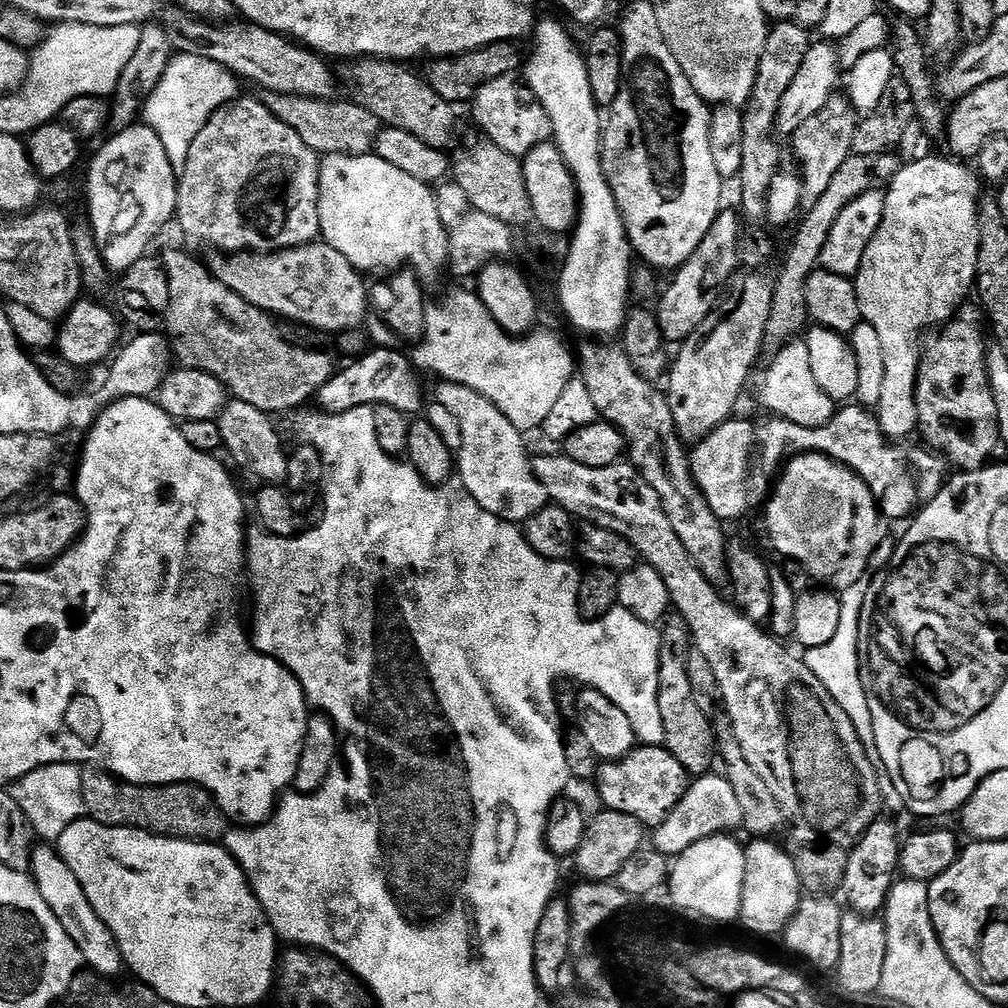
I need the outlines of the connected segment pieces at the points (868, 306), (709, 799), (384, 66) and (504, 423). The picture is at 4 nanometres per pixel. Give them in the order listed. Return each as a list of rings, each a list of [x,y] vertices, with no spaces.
[[[928,156],[925,160],[905,163],[901,167],[900,173],[887,185],[882,222],[874,238],[870,238],[870,246],[866,246],[866,254],[862,254],[862,266],[854,277],[862,320],[874,326],[879,341],[882,342],[886,374],[883,375],[882,394],[875,406],[874,415],[879,420],[884,435],[893,442],[901,442],[918,428],[916,379],[922,355],[920,335],[927,328],[935,329],[953,319],[976,283],[982,180],[972,168],[970,170],[964,165],[967,163],[956,158],[947,159]]]
[[[709,774],[695,777],[689,783],[688,789],[684,791],[683,798],[678,802],[678,806],[674,806],[674,810],[661,824],[655,825],[653,832],[656,833],[653,836],[651,833],[650,840],[654,848],[662,855],[667,858],[675,858],[681,856],[686,850],[690,850],[690,846],[694,846],[694,842],[702,842],[702,838],[731,833],[736,830],[732,828],[739,829],[741,825],[742,810],[738,807],[738,797],[734,795],[734,786],[730,786],[728,777],[723,774]]]
[[[360,58],[348,72],[348,80],[356,84],[355,103],[360,104],[370,114],[374,114],[381,125],[406,130],[432,148],[448,150],[453,147],[452,139],[456,136],[456,116],[453,105],[446,103],[428,85],[423,75],[415,76],[411,67],[395,60],[374,60]]]
[[[461,384],[437,385],[435,403],[446,406],[462,430],[462,446],[454,453],[458,483],[482,510],[490,510],[490,514],[510,524],[523,525],[550,502],[545,486],[532,472],[532,460],[524,445],[525,433],[519,432],[490,398],[482,398],[482,394]]]

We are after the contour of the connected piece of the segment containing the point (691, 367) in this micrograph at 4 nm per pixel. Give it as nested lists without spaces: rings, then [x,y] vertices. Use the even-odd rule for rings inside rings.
[[[748,270],[743,274],[733,276],[732,283],[726,289],[726,295],[717,304],[716,309],[709,314],[706,322],[690,334],[690,338],[679,345],[680,352],[674,356],[670,371],[667,373],[668,388],[666,395],[670,402],[670,410],[674,414],[676,429],[680,439],[689,445],[695,446],[702,438],[706,438],[718,426],[722,426],[726,421],[733,419],[736,403],[740,400],[740,395],[744,392],[744,387],[748,384],[748,375],[752,372],[752,367],[756,364],[760,352],[765,349],[764,335],[766,334],[766,322],[770,322],[770,302],[772,301],[773,281],[768,280],[756,270]]]

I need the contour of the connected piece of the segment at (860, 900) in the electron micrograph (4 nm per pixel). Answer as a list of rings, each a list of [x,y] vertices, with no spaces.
[[[877,818],[864,831],[863,836],[851,845],[846,862],[846,878],[842,889],[843,899],[848,899],[847,907],[863,916],[874,916],[884,911],[884,903],[900,872],[901,837],[896,837],[896,828],[885,818]]]

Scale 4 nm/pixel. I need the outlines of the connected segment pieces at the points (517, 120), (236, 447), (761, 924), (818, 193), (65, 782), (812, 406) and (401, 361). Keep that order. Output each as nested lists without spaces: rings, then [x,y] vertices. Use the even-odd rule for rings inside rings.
[[[515,75],[494,78],[494,82],[486,82],[477,90],[475,98],[470,102],[472,116],[476,124],[485,132],[487,139],[494,146],[506,150],[506,154],[523,158],[534,146],[549,143],[553,139],[552,123],[546,110],[536,101],[531,88],[516,81]]]
[[[229,399],[225,409],[218,417],[221,430],[223,451],[232,455],[232,460],[244,472],[264,480],[265,485],[280,486],[288,479],[286,468],[288,466],[288,452],[272,425],[273,417],[269,413],[258,410],[258,406],[250,406],[250,402]]]
[[[756,838],[744,850],[746,874],[742,882],[742,906],[738,917],[748,932],[756,936],[772,936],[783,933],[784,927],[798,910],[802,889],[796,861],[787,856],[772,838]]]
[[[834,94],[828,99],[826,106],[822,106],[822,110],[814,114],[814,118],[802,122],[802,126],[798,126],[798,130],[790,137],[792,152],[800,163],[798,175],[804,182],[805,205],[818,202],[818,198],[822,198],[822,193],[830,187],[830,182],[834,174],[838,174],[842,162],[846,162],[846,158],[853,155],[852,143],[857,123],[858,113],[852,107],[851,100],[847,95]]]
[[[58,763],[40,767],[36,771],[17,780],[9,787],[9,792],[19,808],[26,814],[33,833],[45,843],[57,843],[63,830],[85,815],[81,788],[82,770],[79,765]]]
[[[797,338],[784,345],[775,353],[776,356],[768,364],[768,369],[760,376],[760,400],[769,408],[773,417],[789,420],[798,426],[826,426],[830,418],[838,410],[837,401],[831,400],[814,382],[814,374],[810,370],[810,350],[803,339]]]
[[[383,346],[367,351],[355,359],[348,368],[339,369],[330,382],[323,386],[316,395],[316,402],[321,411],[328,415],[345,413],[362,407],[371,407],[375,404],[392,406],[407,416],[421,413],[424,408],[422,390],[418,384],[417,371],[411,359],[400,353],[399,349],[390,349]]]

